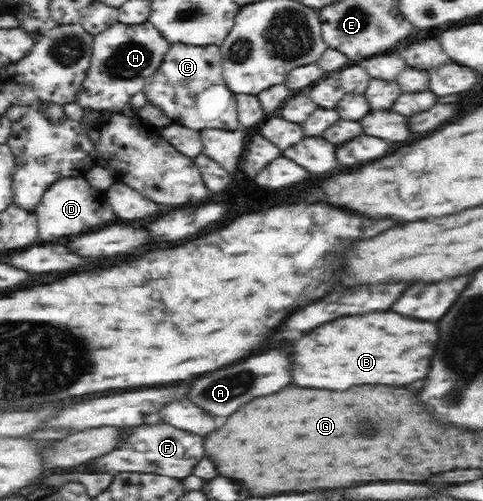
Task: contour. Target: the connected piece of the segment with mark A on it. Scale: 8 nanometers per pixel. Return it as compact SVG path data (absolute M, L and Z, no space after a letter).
M277 353L253 355L237 365L211 371L211 373L207 373L207 377L193 381L187 397L211 417L227 417L233 411L237 411L239 405L251 401L253 397L269 395L269 393L285 387L289 383L287 367L289 367L289 359L285 355L277 355Z

